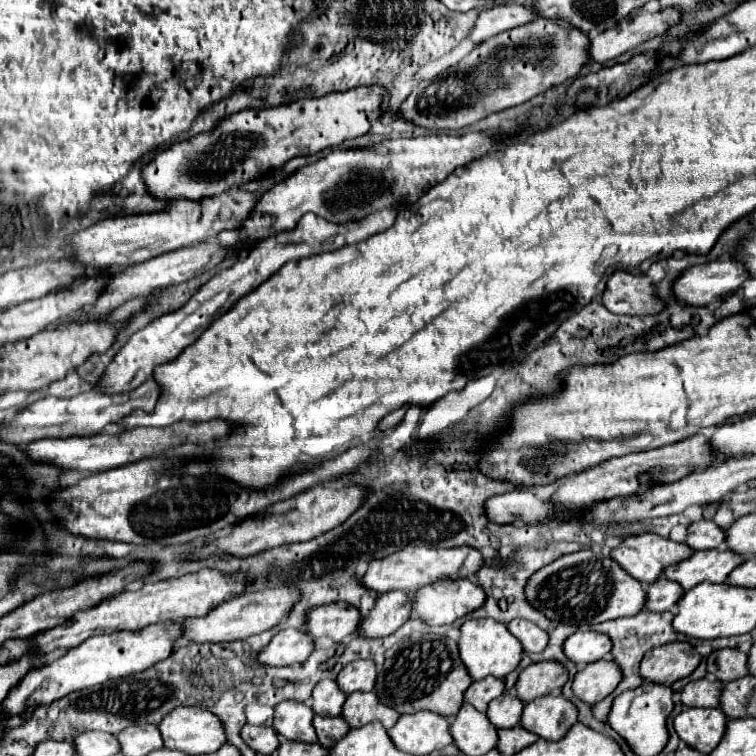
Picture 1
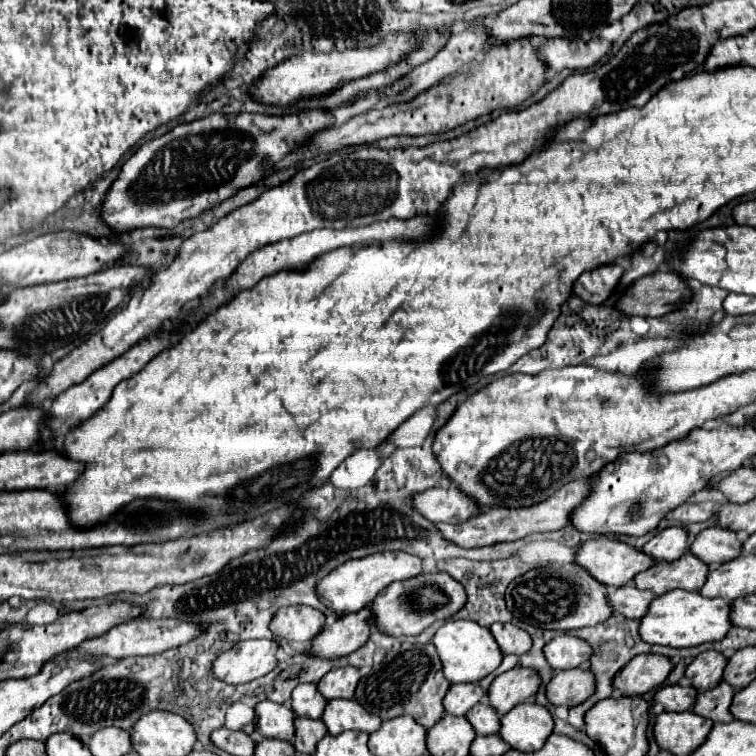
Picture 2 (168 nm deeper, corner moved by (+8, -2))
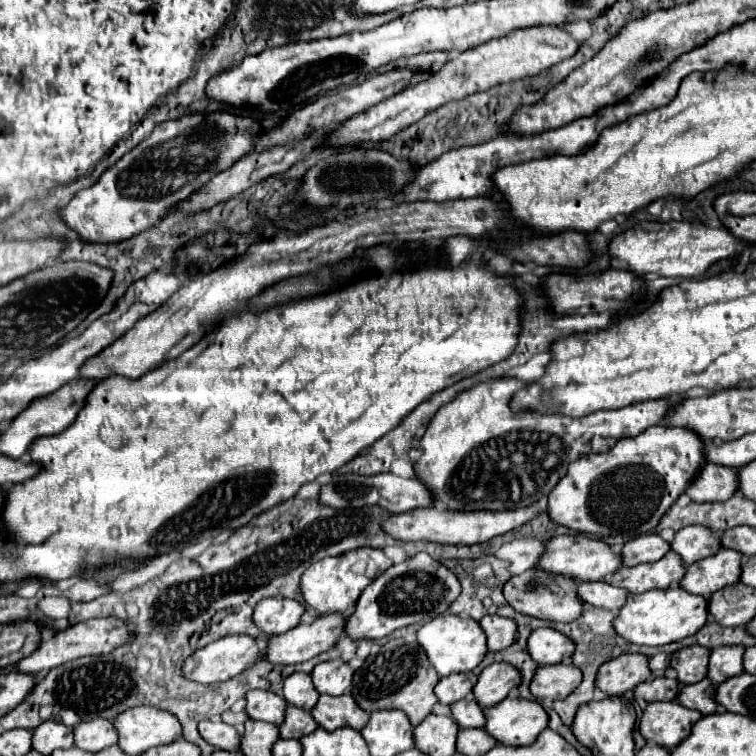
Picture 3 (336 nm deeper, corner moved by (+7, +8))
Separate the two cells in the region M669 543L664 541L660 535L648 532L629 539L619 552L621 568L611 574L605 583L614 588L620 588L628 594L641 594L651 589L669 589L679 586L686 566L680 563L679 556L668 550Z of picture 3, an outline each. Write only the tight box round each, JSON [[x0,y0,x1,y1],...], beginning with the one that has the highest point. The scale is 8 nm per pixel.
[[619,532,669,568],[605,550,686,594]]

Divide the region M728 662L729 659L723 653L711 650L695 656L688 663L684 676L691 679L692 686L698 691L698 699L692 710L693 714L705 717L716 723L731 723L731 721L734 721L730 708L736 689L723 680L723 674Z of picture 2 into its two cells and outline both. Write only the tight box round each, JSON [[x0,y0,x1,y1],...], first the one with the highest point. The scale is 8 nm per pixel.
[[684,651,729,692],[693,680,736,723]]

